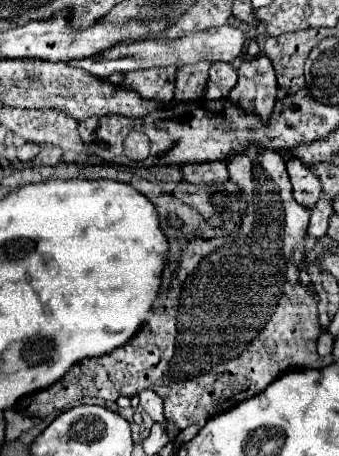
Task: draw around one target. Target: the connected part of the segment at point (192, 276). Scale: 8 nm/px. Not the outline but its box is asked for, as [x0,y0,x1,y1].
[17,145,323,429]

